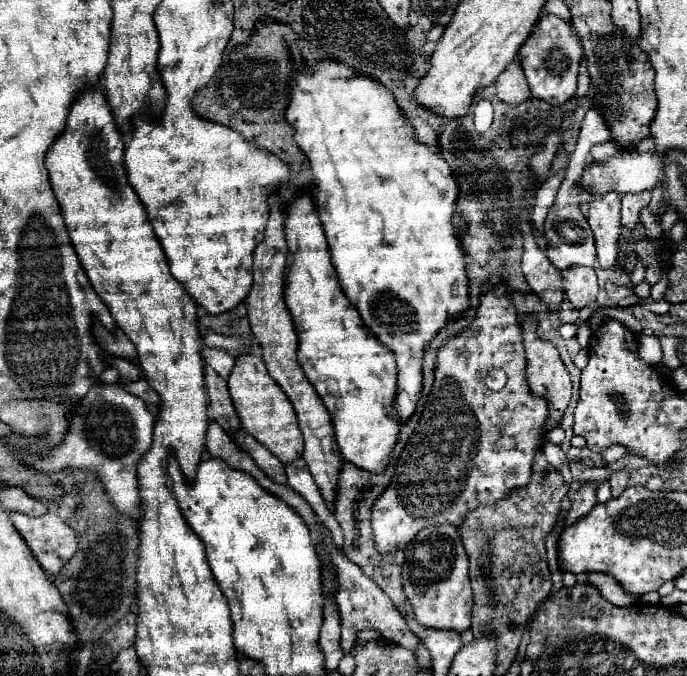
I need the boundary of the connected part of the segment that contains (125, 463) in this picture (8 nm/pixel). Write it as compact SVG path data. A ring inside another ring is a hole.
M104 384L90 388L86 398L76 406L64 442L54 448L48 458L40 458L38 454L24 454L24 460L42 472L96 472L116 508L128 514L132 520L138 520L142 516L142 510L136 480L136 462L140 462L142 454L152 442L152 428L154 416L138 396L126 392L118 384Z

